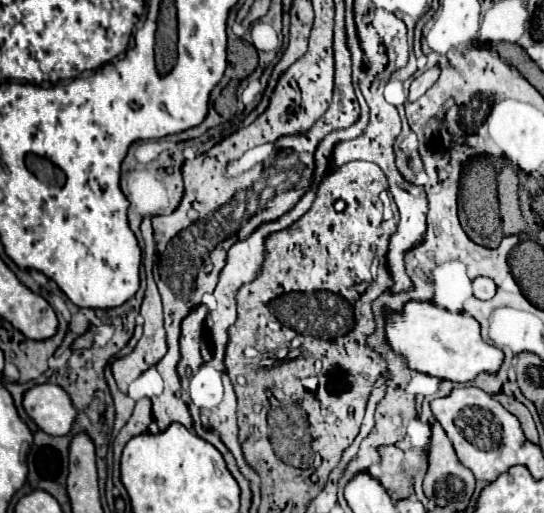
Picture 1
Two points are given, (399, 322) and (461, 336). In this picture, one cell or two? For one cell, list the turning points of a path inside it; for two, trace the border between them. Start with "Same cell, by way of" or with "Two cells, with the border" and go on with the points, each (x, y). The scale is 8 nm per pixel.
Same cell, by way of (425, 327)

